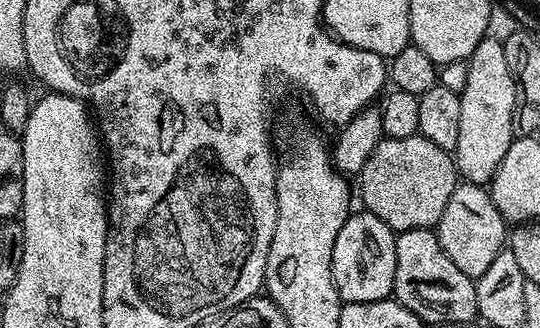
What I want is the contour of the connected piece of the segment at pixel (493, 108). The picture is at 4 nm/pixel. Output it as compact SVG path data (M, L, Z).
M491 39L480 42L468 63L468 84L459 98L461 134L457 134L453 153L458 175L464 181L482 185L495 177L497 166L501 166L501 158L505 158L505 150L509 150L515 136L515 80L509 74L502 39Z

